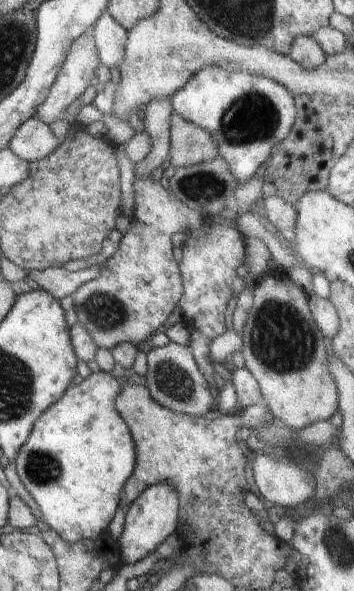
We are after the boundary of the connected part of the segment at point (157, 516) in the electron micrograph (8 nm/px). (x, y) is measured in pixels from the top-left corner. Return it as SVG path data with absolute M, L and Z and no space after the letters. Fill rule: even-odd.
M169 479L147 487L128 507L123 532L118 539L123 563L134 563L154 552L176 531L179 521L179 491Z

